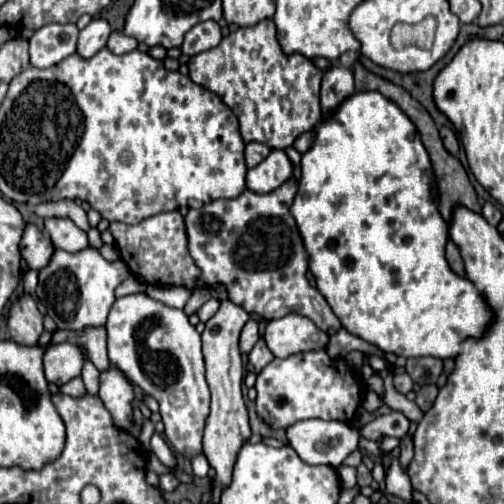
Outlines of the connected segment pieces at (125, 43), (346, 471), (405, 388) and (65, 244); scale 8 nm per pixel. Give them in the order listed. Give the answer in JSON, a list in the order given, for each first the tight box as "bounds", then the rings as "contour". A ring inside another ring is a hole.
[{"bounds":[106,31,138,55],"contour":[[[114,31],[114,33],[110,35],[108,43],[106,43],[106,47],[108,47],[112,53],[116,53],[116,55],[124,55],[124,53],[128,53],[128,51],[134,51],[136,45],[138,45],[138,41],[134,41],[134,37],[128,37],[128,35],[120,33],[120,31]]]},{"bounds":[338,465,357,489],"contour":[[[341,465],[338,468],[341,485],[344,489],[350,489],[357,485],[356,468],[346,465]]]},{"bounds":[394,373,412,393],"contour":[[[396,373],[394,375],[394,387],[396,387],[396,391],[398,393],[408,393],[408,391],[412,391],[412,379],[410,379],[410,375],[408,373]]]},{"bounds":[44,219,90,253],"contour":[[[46,219],[44,225],[46,225],[46,231],[56,249],[64,249],[68,253],[78,253],[78,251],[90,247],[88,235],[82,229],[78,229],[78,225],[74,225],[70,219]]]}]

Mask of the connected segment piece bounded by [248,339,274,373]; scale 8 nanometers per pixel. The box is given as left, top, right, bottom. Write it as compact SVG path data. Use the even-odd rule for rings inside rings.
M260 339L260 341L252 347L252 351L248 353L248 359L250 359L250 363L254 365L256 373L260 373L260 371L274 359L274 355L272 355L272 351L266 347L264 339Z

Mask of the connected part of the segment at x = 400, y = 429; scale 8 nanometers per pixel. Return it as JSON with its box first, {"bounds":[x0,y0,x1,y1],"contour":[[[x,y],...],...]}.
{"bounds":[360,411,410,439],"contour":[[[392,411],[388,415],[382,415],[378,419],[374,419],[372,423],[360,427],[362,437],[366,439],[382,439],[382,437],[396,437],[396,439],[404,439],[408,433],[408,425],[410,421],[406,419],[404,413],[400,411]]]}

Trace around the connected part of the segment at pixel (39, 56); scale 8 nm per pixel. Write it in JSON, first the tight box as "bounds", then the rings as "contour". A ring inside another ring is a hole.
{"bounds":[30,23,78,69],"contour":[[[50,23],[34,31],[30,37],[30,65],[48,69],[68,55],[76,53],[78,27],[74,23]]]}

